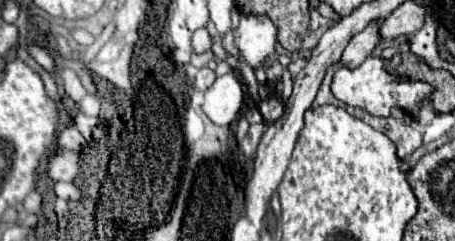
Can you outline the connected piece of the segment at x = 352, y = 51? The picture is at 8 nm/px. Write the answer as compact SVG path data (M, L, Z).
M371 21L361 33L357 33L343 51L341 63L347 67L359 67L381 41L381 21Z

